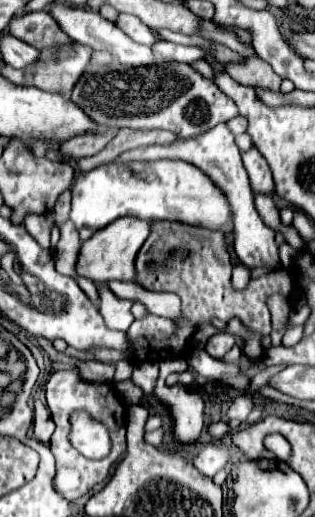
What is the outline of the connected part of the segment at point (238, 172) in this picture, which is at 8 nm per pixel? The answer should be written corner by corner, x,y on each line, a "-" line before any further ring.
219,124
213,130
201,134
199,138
191,140
177,140
169,146
145,146
145,148
133,148
117,156
115,162
133,162
133,160
159,160
159,158
179,158
185,162
195,164
201,168
215,184
225,190
231,206
233,206
233,224
235,224
235,252
237,258
247,268
271,268
271,272
277,272
281,266
279,260
279,248
275,244
275,230
267,228
263,220
259,218
255,204
253,204
253,190
245,172
245,166
241,162
241,152
235,144
235,136
227,128
227,124

